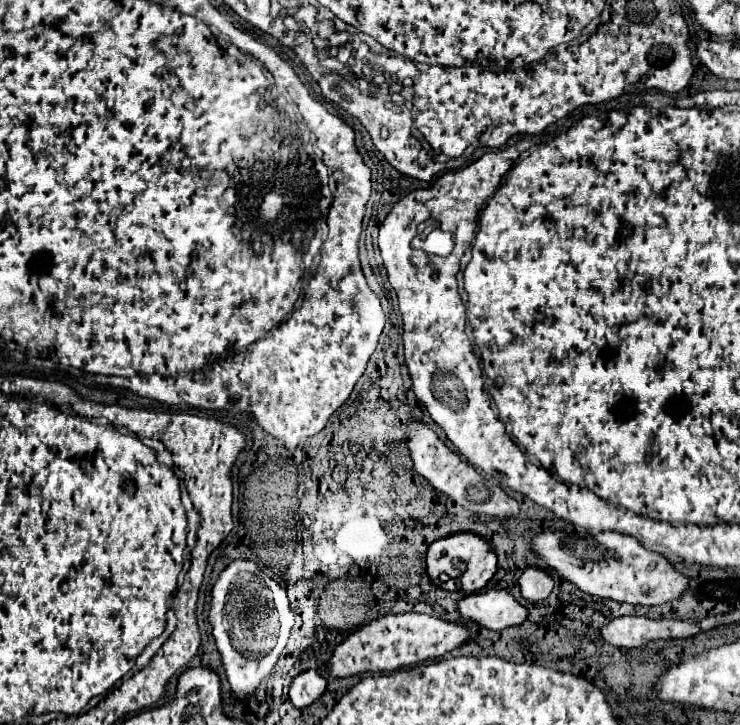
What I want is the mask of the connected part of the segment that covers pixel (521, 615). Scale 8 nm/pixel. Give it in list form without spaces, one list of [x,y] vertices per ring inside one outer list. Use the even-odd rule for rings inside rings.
[[[507,590],[469,594],[457,602],[457,610],[461,618],[495,632],[517,626],[527,618],[527,610],[519,602],[515,602],[515,598]]]

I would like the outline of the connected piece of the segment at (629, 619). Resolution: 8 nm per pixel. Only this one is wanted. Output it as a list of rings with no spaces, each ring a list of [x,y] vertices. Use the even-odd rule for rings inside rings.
[[[619,616],[599,628],[605,644],[619,648],[635,648],[655,638],[685,638],[697,634],[701,628],[691,620],[651,620],[645,616]]]

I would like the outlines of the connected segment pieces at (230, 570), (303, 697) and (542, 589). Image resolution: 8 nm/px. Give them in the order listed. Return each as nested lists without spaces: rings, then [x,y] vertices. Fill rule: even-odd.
[[[233,560],[217,578],[213,590],[211,590],[211,608],[209,608],[209,622],[213,626],[213,638],[215,644],[223,656],[223,666],[227,680],[231,684],[231,690],[237,698],[247,698],[255,692],[255,688],[261,684],[261,680],[271,674],[281,650],[287,644],[289,632],[293,628],[293,612],[289,608],[289,598],[285,590],[279,586],[277,580],[267,576],[263,570],[259,570],[259,564],[253,560]]]
[[[305,670],[293,678],[289,688],[289,700],[295,708],[305,708],[325,692],[325,680],[317,670]]]
[[[527,566],[525,572],[521,574],[519,578],[519,588],[521,588],[521,596],[527,600],[527,602],[541,602],[545,600],[551,590],[553,590],[553,580],[547,572],[535,568],[535,566]]]

